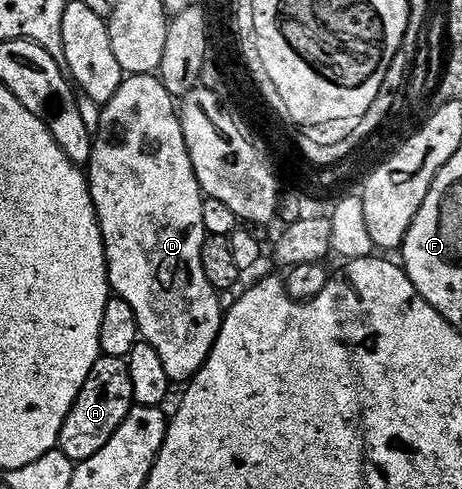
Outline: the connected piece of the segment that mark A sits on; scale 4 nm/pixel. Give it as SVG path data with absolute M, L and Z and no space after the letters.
M99 355L93 366L89 366L89 374L85 374L85 382L81 382L81 390L77 390L71 409L61 422L57 447L73 462L89 458L89 454L97 454L97 450L101 450L101 446L109 442L113 430L121 426L132 406L133 382L129 382L126 359L121 356Z

